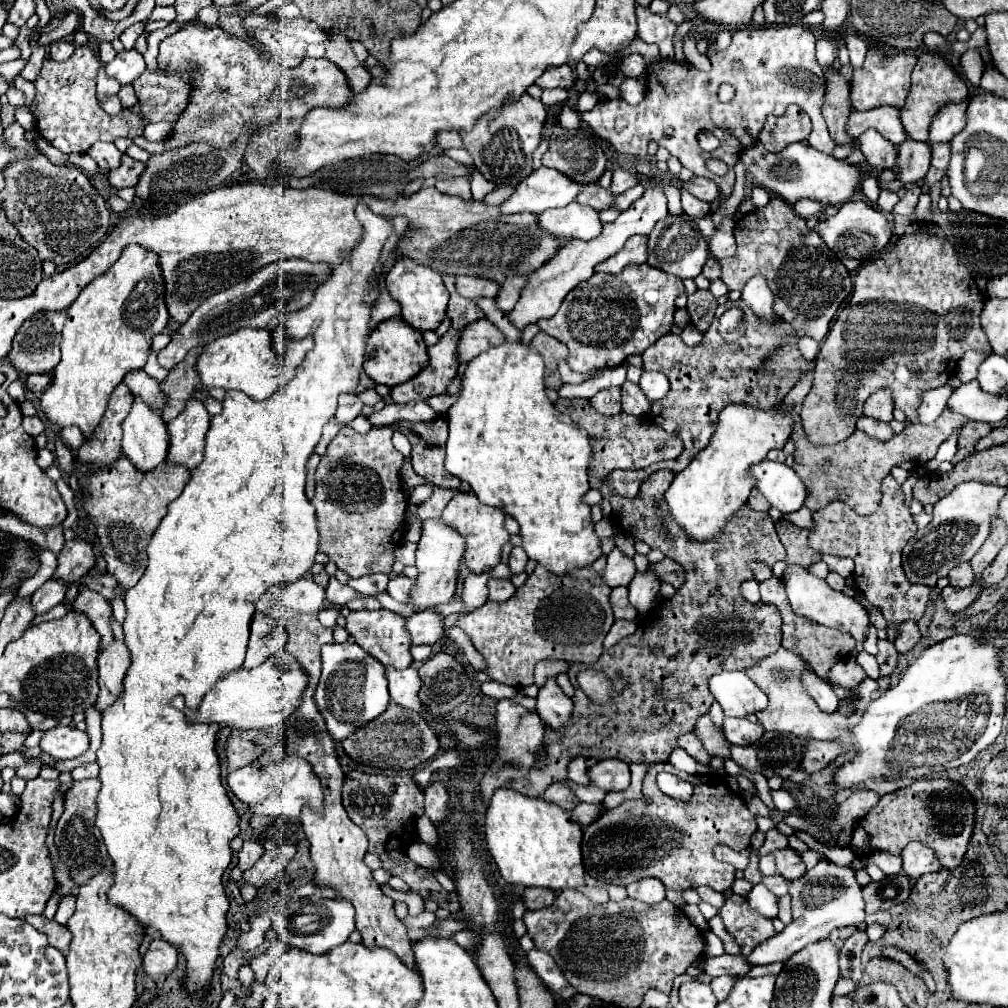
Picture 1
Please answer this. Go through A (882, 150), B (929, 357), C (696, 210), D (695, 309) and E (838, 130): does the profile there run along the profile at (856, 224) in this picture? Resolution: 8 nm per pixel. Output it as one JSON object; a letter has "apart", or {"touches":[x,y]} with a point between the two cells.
{"A":"apart","B":{"touches":[870,259]},"C":"apart","D":"apart","E":"apart"}

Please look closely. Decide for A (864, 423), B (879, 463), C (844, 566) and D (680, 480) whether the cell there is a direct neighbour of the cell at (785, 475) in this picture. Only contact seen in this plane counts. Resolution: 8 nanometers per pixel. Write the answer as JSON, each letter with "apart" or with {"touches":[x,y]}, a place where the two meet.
{"A":"apart","B":{"touches":[803,484]},"C":"apart","D":{"touches":[751,476]}}

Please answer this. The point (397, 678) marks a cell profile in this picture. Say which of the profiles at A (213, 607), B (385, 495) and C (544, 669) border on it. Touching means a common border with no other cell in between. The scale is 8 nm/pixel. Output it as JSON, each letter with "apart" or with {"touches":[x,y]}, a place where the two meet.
{"A":"apart","B":"apart","C":"apart"}

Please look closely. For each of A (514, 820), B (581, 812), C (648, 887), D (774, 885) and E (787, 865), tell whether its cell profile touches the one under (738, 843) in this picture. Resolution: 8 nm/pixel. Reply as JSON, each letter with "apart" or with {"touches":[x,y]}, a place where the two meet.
{"A":{"touches":[581,852]},"B":{"touches":[594,821]},"C":{"touches":[646,877]},"D":"apart","E":"apart"}

